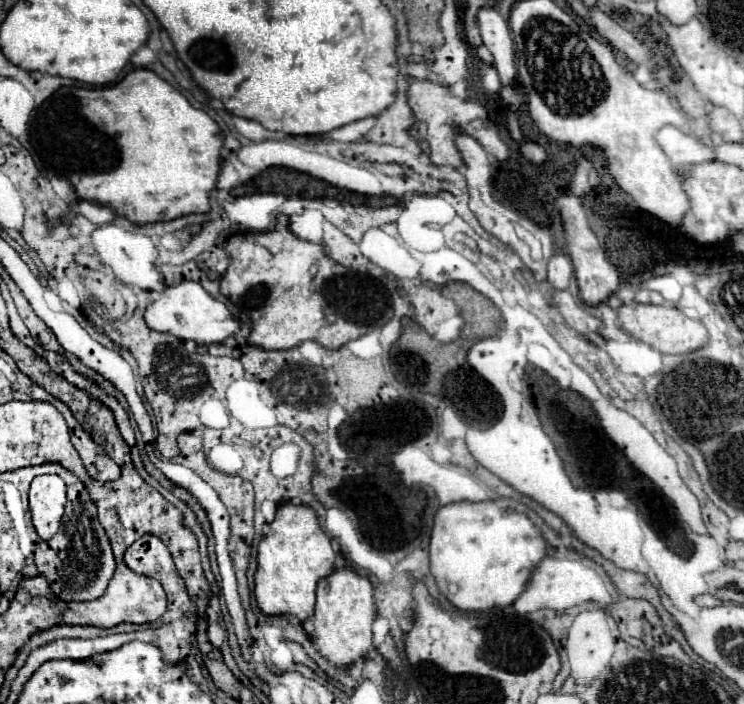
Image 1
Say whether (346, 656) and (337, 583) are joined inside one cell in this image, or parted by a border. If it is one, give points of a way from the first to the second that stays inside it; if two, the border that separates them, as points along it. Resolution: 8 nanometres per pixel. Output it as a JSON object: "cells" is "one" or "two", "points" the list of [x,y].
{"cells":"one","points":[[331,627]]}

